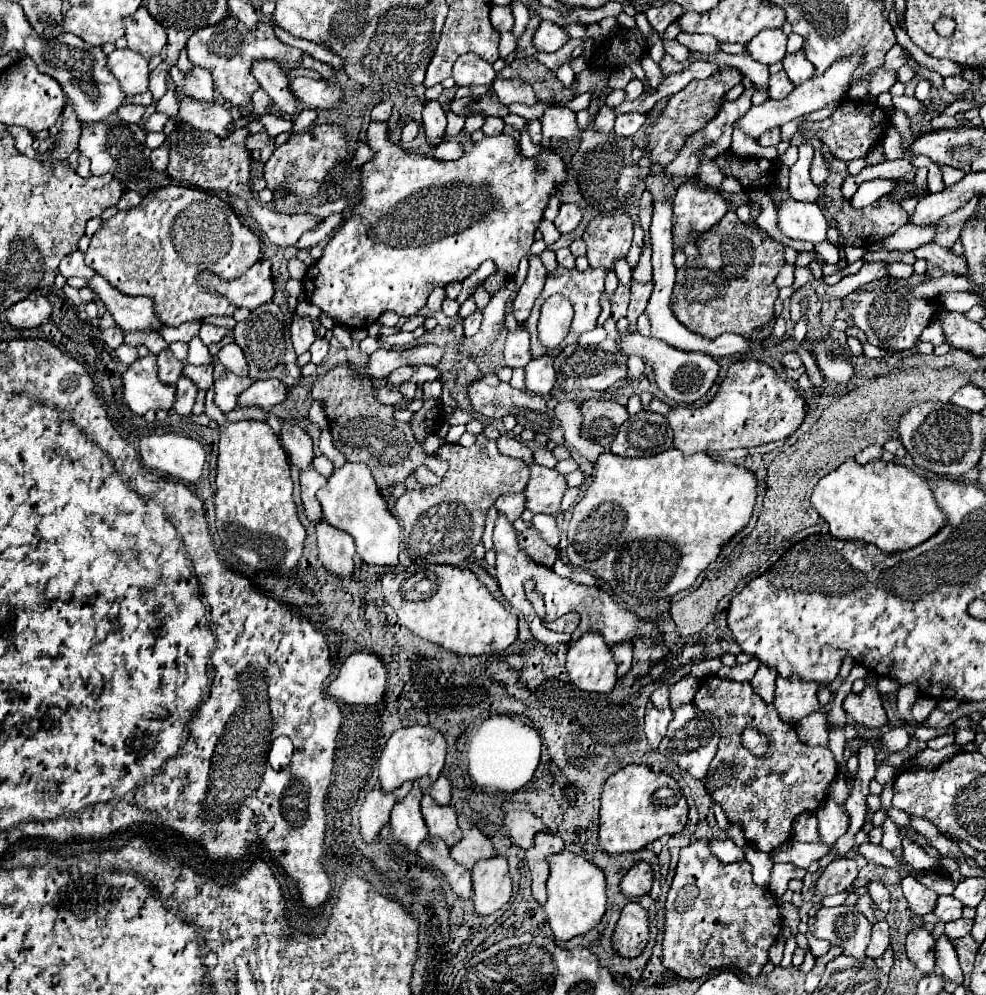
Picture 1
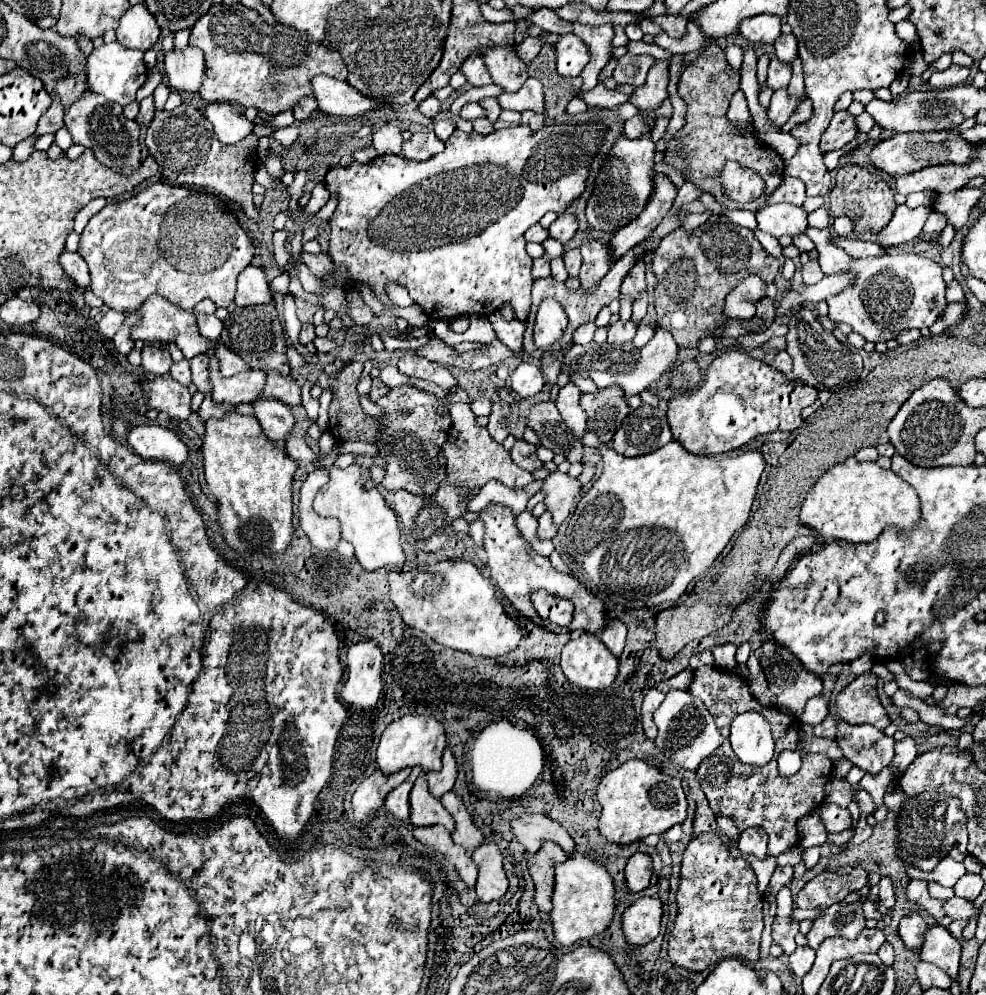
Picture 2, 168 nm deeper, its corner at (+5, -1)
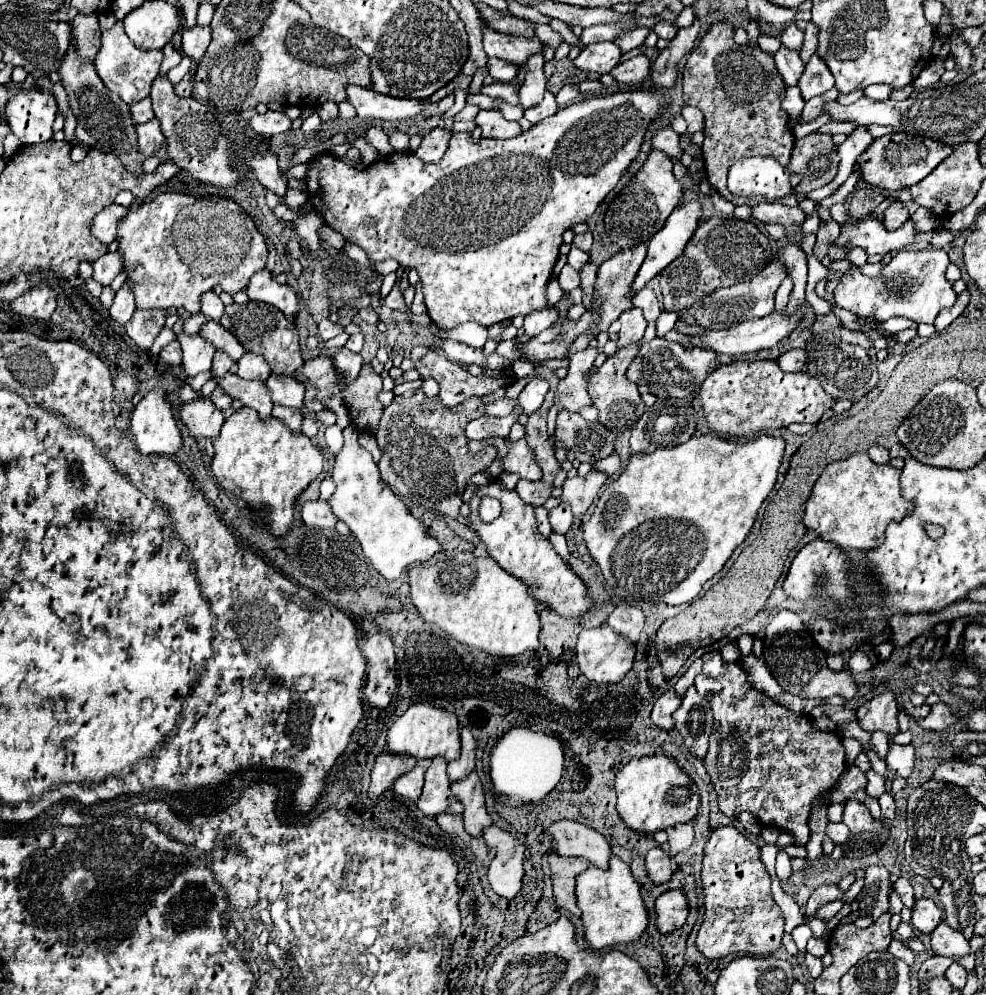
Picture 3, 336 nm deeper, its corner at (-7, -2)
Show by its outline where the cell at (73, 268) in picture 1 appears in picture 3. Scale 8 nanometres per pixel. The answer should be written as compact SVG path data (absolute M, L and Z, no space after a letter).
M118 250L108 252L96 262L92 262L92 266L94 266L94 280L100 282L102 286L108 286L124 270L124 256Z

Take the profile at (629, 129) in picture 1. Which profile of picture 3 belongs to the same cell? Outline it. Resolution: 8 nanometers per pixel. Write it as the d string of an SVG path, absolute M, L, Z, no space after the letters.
M662 128L654 138L652 138L652 146L656 150L662 150L668 158L680 162L680 156L683 151L680 148L680 136L672 128Z

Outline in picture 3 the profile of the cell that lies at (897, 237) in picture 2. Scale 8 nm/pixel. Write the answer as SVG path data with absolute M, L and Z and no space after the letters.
M862 218L842 226L840 236L828 248L826 256L830 260L844 260L852 248L862 248L868 256L872 254L888 254L898 252L904 246L910 246L914 240L914 228L908 220L902 228L888 232L880 220L876 218Z

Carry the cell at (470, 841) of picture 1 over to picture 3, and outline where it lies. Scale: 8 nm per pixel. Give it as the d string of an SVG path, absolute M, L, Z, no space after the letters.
M476 770L472 774L468 774L468 778L464 778L464 780L450 782L450 788L456 794L456 798L464 804L464 812L462 812L464 828L472 836L482 836L484 826L490 826L492 818L486 812L484 790L482 790L482 782L480 782Z

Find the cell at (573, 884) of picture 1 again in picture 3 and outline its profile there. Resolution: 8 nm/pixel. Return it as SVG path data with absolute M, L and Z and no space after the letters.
M612 858L608 870L588 868L576 878L578 906L582 908L582 922L586 928L586 942L592 948L606 948L622 942L636 942L648 928L648 910L640 896L640 886L634 880L630 868L620 860Z

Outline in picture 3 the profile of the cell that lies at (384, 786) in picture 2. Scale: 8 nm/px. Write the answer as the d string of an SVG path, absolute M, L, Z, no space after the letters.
M380 752L376 756L374 768L372 768L372 782L370 782L370 790L368 796L374 800L378 796L382 796L392 782L400 776L406 774L408 770L412 770L412 766L416 764L416 758L412 758L410 754L392 754L392 752Z

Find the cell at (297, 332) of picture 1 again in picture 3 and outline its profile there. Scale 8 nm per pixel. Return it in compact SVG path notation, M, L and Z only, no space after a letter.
M322 320L320 326L318 326L318 338L320 340L330 340L334 336L338 336L340 332L344 332L344 328L338 324L338 322L330 322L330 320Z

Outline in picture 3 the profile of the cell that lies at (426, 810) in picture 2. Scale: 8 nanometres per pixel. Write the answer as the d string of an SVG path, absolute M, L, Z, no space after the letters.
M442 756L434 758L432 766L426 770L424 790L416 804L426 816L436 816L442 812L462 814L462 802L450 790L450 780L446 776L446 760Z

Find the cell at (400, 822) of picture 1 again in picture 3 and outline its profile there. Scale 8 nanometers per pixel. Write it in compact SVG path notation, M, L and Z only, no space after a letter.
M418 760L416 766L402 774L400 778L396 778L394 782L394 792L402 798L410 798L410 800L418 800L420 794L422 794L422 786L424 786L424 774L430 766L430 760Z

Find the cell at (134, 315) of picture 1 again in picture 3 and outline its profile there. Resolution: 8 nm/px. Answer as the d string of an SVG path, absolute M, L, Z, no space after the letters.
M210 320L208 324L202 326L200 334L204 334L204 338L208 338L208 342L212 342L216 346L216 350L224 350L230 354L230 358L236 362L240 356L246 354L246 348L226 330L222 328L218 322Z

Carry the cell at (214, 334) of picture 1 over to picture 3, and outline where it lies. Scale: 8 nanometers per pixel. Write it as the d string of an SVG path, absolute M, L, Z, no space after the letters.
M212 290L206 292L206 294L202 294L200 304L202 304L202 314L210 316L212 320L218 322L224 316L224 304L222 304L222 300Z

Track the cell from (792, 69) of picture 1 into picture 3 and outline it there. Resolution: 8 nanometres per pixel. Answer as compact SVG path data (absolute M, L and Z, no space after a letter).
M790 24L790 26L786 26L784 28L784 32L782 32L782 36L780 36L780 42L784 44L784 46L788 46L790 50L800 50L800 46L802 46L802 30L796 26L796 24Z

